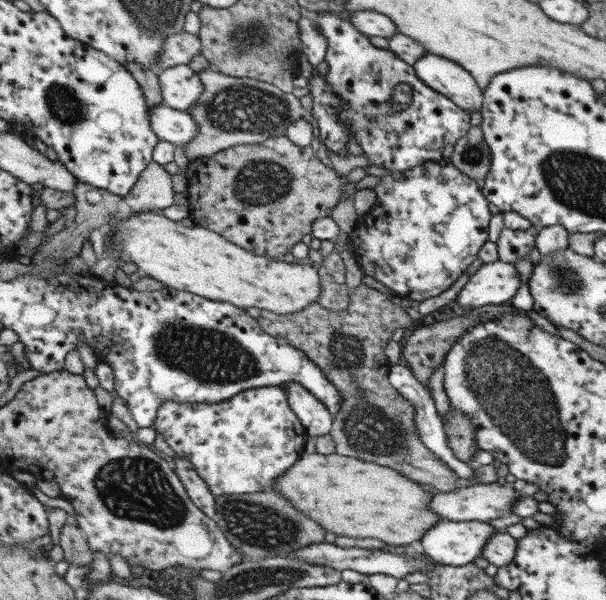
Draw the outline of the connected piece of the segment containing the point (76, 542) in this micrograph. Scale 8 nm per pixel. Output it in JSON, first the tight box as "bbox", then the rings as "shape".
{"bbox":[58,521,94,566],"shape":[[[71,521],[61,529],[58,544],[64,550],[64,560],[73,566],[86,566],[94,561],[94,552],[90,550],[86,535]]]}

